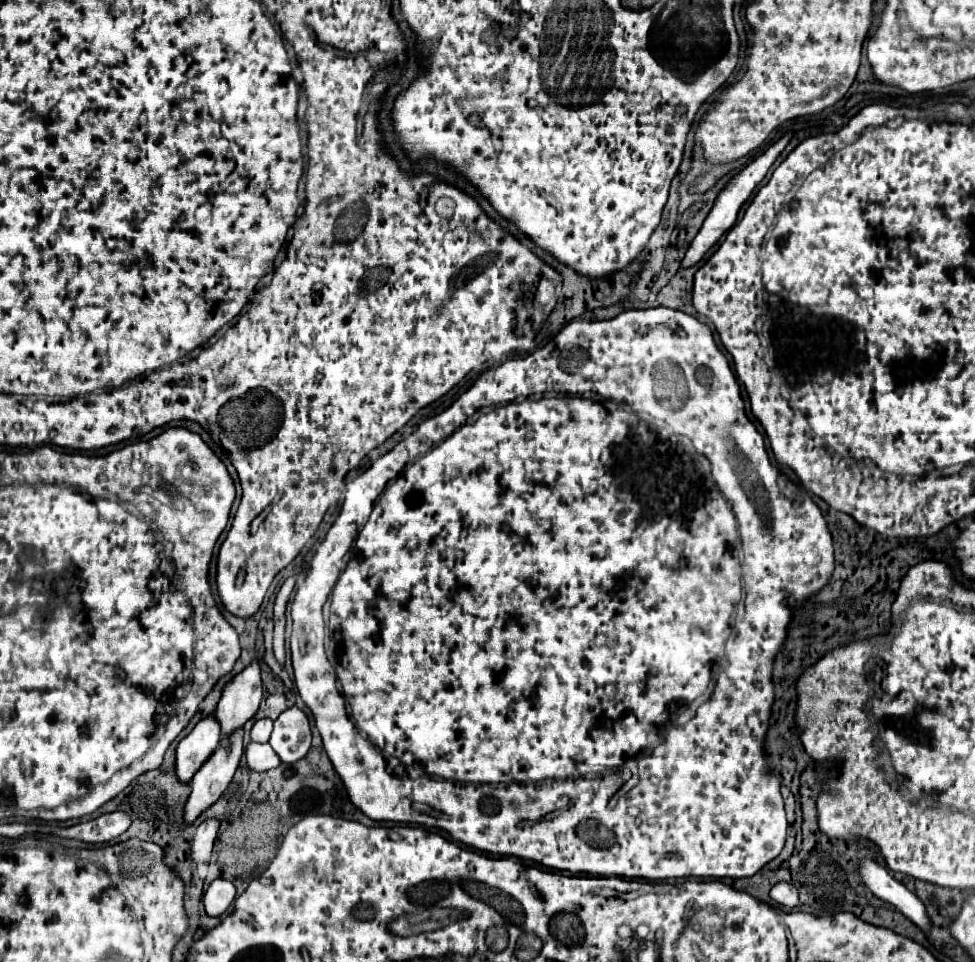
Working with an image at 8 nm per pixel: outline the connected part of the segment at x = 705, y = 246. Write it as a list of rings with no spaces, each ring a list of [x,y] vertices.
[[[786,133],[782,139],[778,139],[774,145],[770,145],[770,147],[768,147],[764,153],[760,153],[758,157],[754,157],[752,163],[748,163],[748,165],[738,173],[738,175],[734,175],[734,177],[726,183],[726,187],[718,193],[718,197],[716,197],[716,201],[714,201],[714,207],[712,207],[712,211],[708,213],[708,217],[706,217],[702,229],[700,229],[698,235],[694,237],[692,245],[688,247],[684,259],[682,259],[682,263],[680,263],[682,269],[684,269],[684,267],[692,267],[692,265],[696,265],[696,263],[704,257],[704,253],[706,253],[706,251],[708,251],[708,249],[710,249],[710,247],[720,239],[720,235],[726,233],[726,231],[736,223],[736,217],[738,217],[738,211],[740,211],[742,203],[750,197],[750,193],[754,191],[754,187],[764,179],[764,175],[768,173],[770,165],[776,161],[776,157],[778,157],[778,155],[782,153],[782,149],[788,145],[790,137],[792,137],[792,133]]]

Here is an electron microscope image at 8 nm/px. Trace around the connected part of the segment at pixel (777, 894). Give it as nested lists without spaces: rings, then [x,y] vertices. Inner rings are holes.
[[[786,881],[776,883],[776,885],[772,887],[772,891],[770,891],[770,897],[772,897],[776,903],[784,905],[784,907],[796,907],[796,905],[798,905],[798,889],[796,889],[796,885],[786,883]]]

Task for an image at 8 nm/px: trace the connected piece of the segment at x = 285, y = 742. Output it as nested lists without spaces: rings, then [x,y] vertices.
[[[296,705],[282,711],[274,721],[274,731],[268,743],[278,753],[282,763],[294,763],[302,759],[312,743],[310,725],[304,711]]]

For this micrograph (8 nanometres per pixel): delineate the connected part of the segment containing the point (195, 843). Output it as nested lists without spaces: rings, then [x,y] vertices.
[[[212,817],[212,819],[204,819],[202,825],[196,829],[192,839],[192,857],[196,863],[208,863],[218,827],[220,827],[220,821]]]

